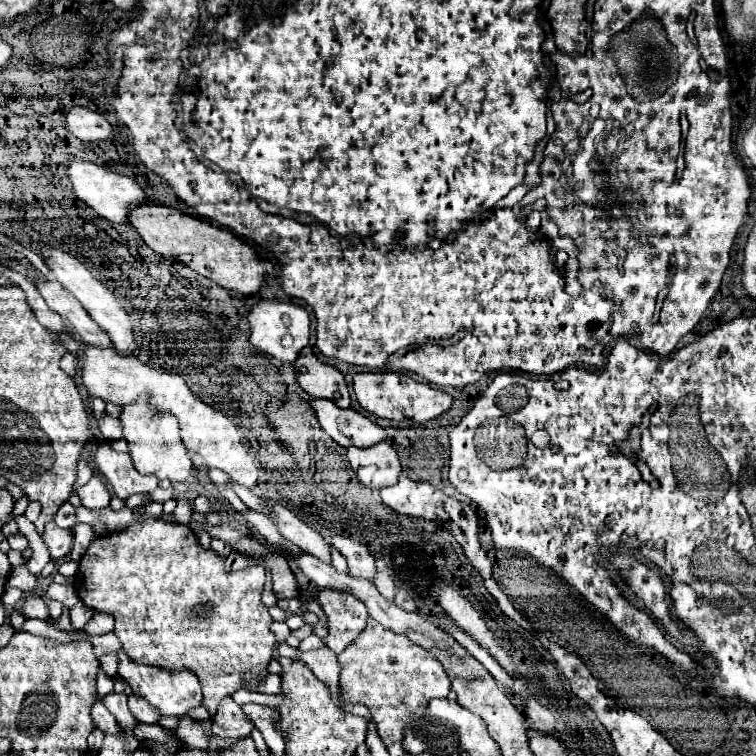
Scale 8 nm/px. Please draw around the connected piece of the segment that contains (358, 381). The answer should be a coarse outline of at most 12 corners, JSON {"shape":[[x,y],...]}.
{"shape":[[355,374],[357,402],[379,418],[423,422],[453,398],[409,374]]}

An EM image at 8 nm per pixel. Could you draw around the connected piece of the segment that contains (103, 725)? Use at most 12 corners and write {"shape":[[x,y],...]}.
{"shape":[[101,702],[93,706],[93,722],[105,734],[119,734],[113,720]]}

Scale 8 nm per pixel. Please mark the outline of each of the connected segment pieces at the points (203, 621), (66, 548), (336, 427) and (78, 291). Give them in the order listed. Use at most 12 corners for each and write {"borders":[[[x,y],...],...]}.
{"borders":[[[189,526],[97,536],[75,574],[143,664],[203,706],[261,682],[265,568],[225,572]],[[47,522],[43,542],[51,560],[63,560],[73,546],[73,532]],[[313,400],[319,426],[339,446],[369,448],[385,430],[353,408]],[[43,248],[55,280],[133,354],[129,314],[71,254]]]}

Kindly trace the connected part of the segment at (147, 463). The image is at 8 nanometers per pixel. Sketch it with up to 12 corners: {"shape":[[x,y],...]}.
{"shape":[[143,400],[123,406],[141,474],[183,482],[193,462],[175,418]]}

